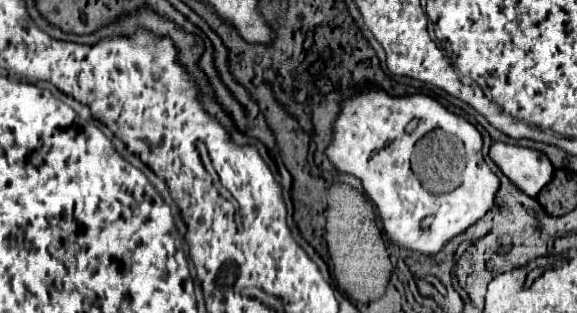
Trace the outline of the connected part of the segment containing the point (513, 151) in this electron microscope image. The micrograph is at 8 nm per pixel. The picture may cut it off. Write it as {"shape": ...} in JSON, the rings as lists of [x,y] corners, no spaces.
{"shape":[[[494,142],[490,146],[490,158],[524,194],[532,198],[552,180],[554,174],[550,160],[532,148]]]}

